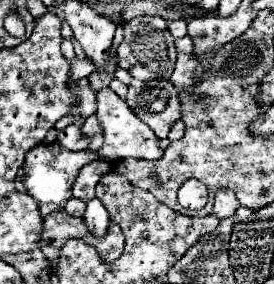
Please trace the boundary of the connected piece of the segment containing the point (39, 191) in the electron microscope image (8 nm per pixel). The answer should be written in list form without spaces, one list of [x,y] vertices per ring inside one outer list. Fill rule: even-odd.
[[[44,142],[26,154],[24,186],[26,186],[26,192],[38,202],[42,216],[48,216],[54,210],[64,208],[64,204],[72,198],[72,184],[76,180],[76,174],[84,164],[92,160],[98,160],[98,152],[92,152],[92,150],[70,152],[70,150],[62,150],[58,144],[44,144]]]

